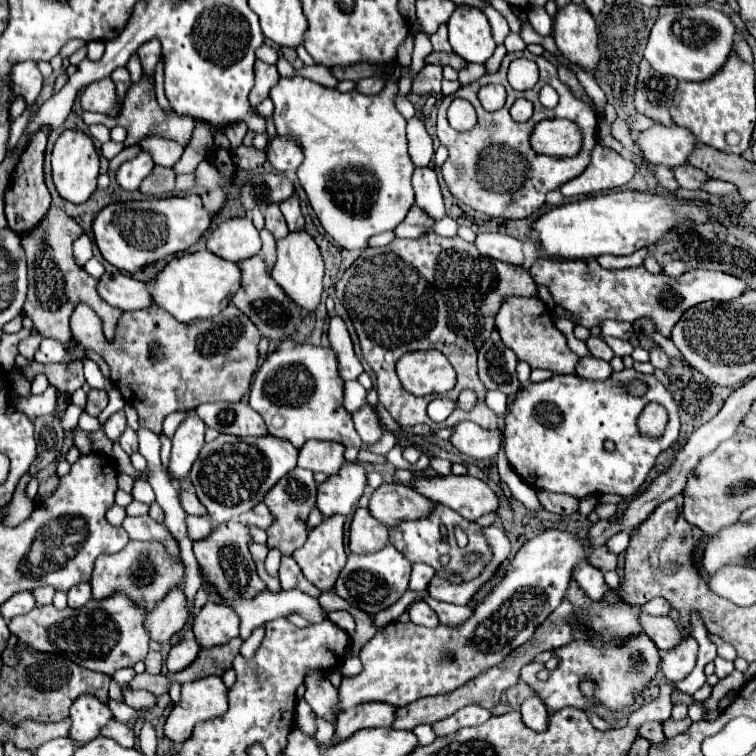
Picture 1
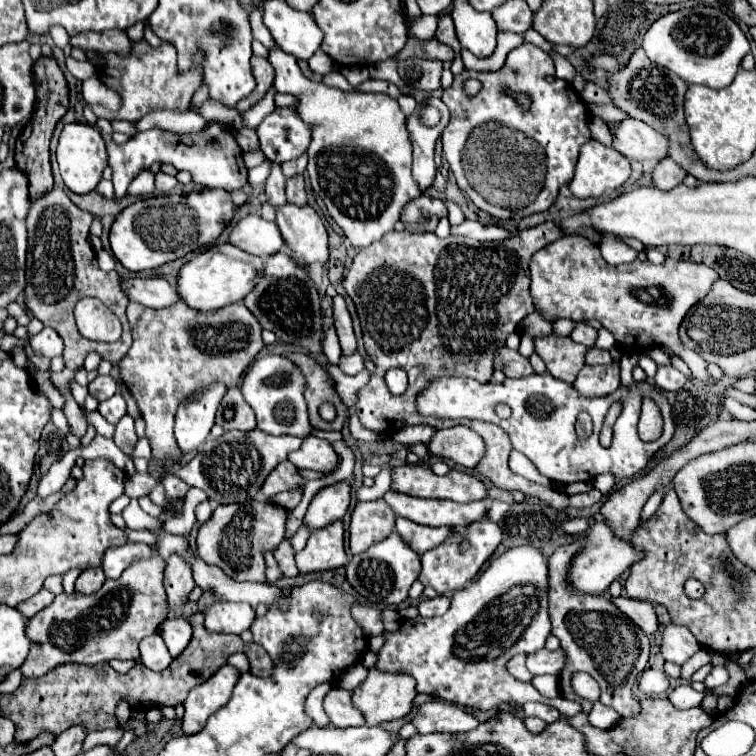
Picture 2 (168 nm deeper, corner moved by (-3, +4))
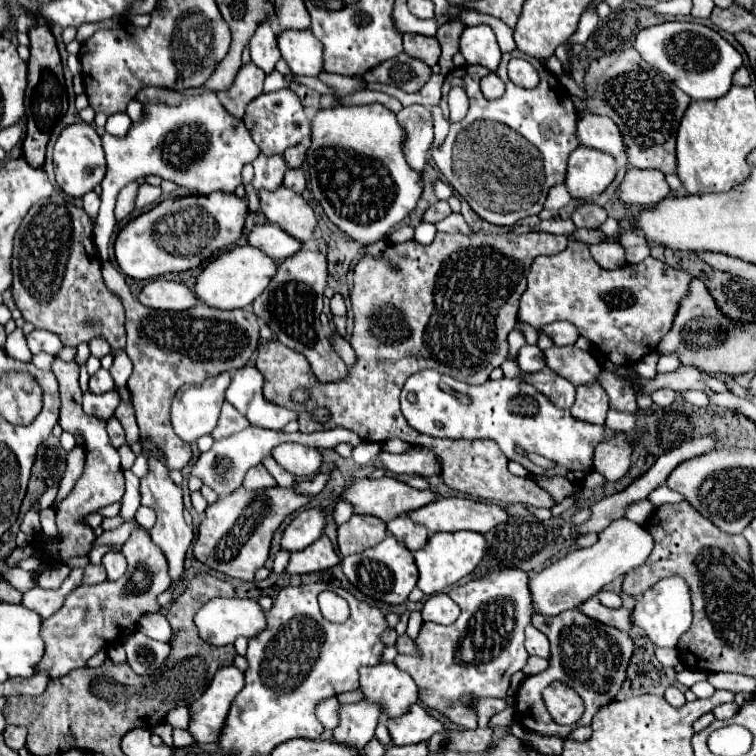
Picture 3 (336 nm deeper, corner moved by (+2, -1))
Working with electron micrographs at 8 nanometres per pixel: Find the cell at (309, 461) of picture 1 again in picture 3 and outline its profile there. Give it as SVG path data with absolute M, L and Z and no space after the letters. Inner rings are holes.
M282 443L272 449L276 463L298 477L310 477L320 471L322 455L318 449L310 449L298 443Z

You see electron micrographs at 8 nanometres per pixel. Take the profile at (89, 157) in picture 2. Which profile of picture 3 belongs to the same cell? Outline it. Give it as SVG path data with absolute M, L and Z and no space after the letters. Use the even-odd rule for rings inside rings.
M88 123L68 125L60 133L54 145L54 169L56 169L56 183L72 197L82 197L104 179L104 171L106 171L104 149L100 145L100 135L92 125Z

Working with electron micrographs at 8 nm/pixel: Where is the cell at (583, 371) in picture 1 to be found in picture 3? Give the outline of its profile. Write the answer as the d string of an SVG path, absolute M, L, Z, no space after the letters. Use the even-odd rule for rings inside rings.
M592 383L586 387L578 387L578 399L570 409L572 417L578 421L586 421L592 425L604 425L608 413L608 395L602 385Z

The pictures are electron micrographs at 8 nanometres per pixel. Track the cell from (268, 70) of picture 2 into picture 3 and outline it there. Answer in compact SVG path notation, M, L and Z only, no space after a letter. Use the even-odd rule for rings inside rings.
M254 63L242 65L234 83L226 91L218 91L218 99L226 107L226 111L232 111L232 115L242 117L250 99L262 93L262 83L264 83L262 69L258 69Z

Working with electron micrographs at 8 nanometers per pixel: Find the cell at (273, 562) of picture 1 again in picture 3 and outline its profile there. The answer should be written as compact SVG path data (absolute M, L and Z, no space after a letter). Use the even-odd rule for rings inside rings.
M246 365L234 371L232 383L224 393L224 399L234 405L252 425L266 429L282 429L286 423L296 419L294 411L270 403L262 395L262 375L256 367Z

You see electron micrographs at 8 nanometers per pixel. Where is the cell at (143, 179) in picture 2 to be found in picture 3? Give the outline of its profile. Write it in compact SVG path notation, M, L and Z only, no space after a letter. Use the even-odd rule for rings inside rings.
M130 183L126 185L118 199L116 199L116 209L114 209L114 215L116 215L116 221L122 221L124 217L128 217L134 209L134 197L136 197L136 191L138 191L138 183Z

